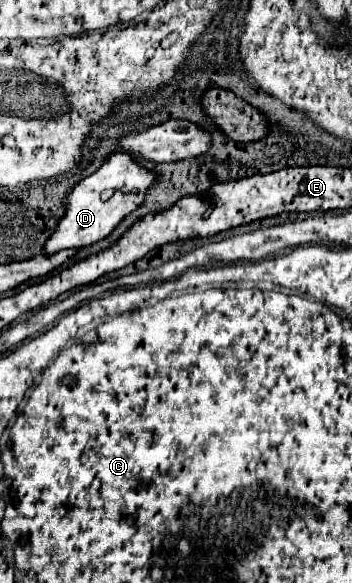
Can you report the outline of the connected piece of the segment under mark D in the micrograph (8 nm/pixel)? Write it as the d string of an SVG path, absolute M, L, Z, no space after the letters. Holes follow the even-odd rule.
M127 153L107 155L107 159L101 163L101 167L95 173L81 179L69 191L65 201L65 215L63 219L59 219L59 227L55 227L55 235L51 235L51 239L43 245L43 253L53 255L63 249L79 249L107 237L127 213L131 213L135 207L143 203L145 189L151 187L151 181L153 181L153 173L139 167ZM107 189L113 189L113 195L111 199L103 201L101 193Z

